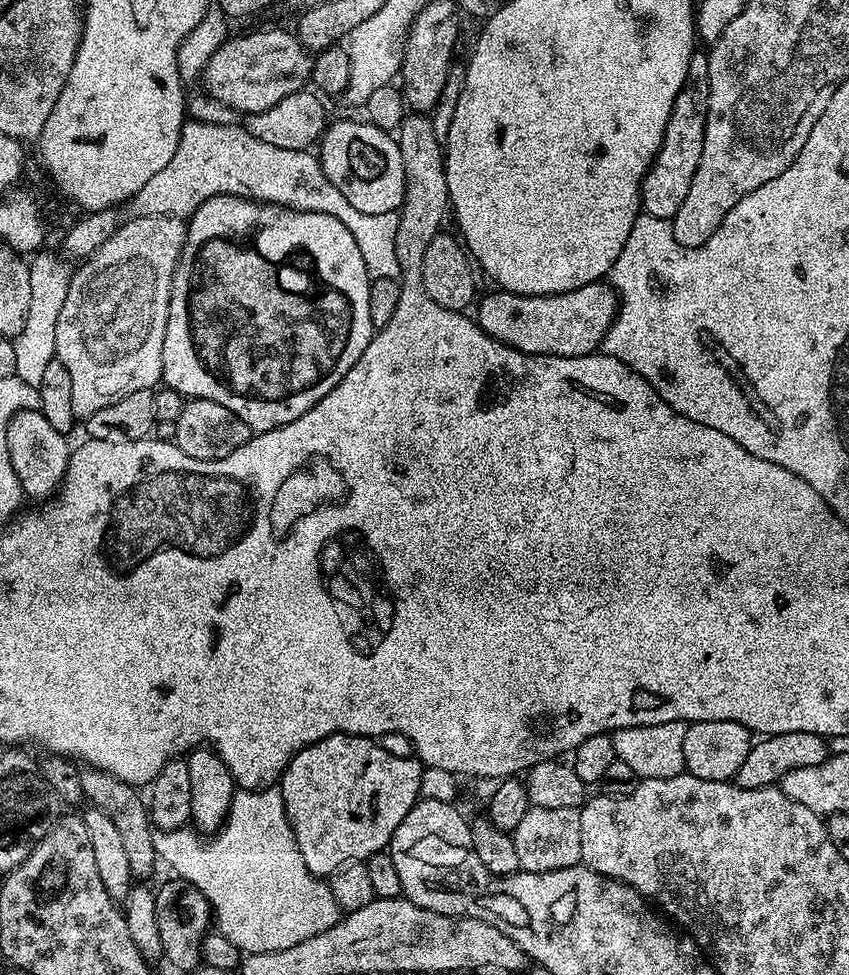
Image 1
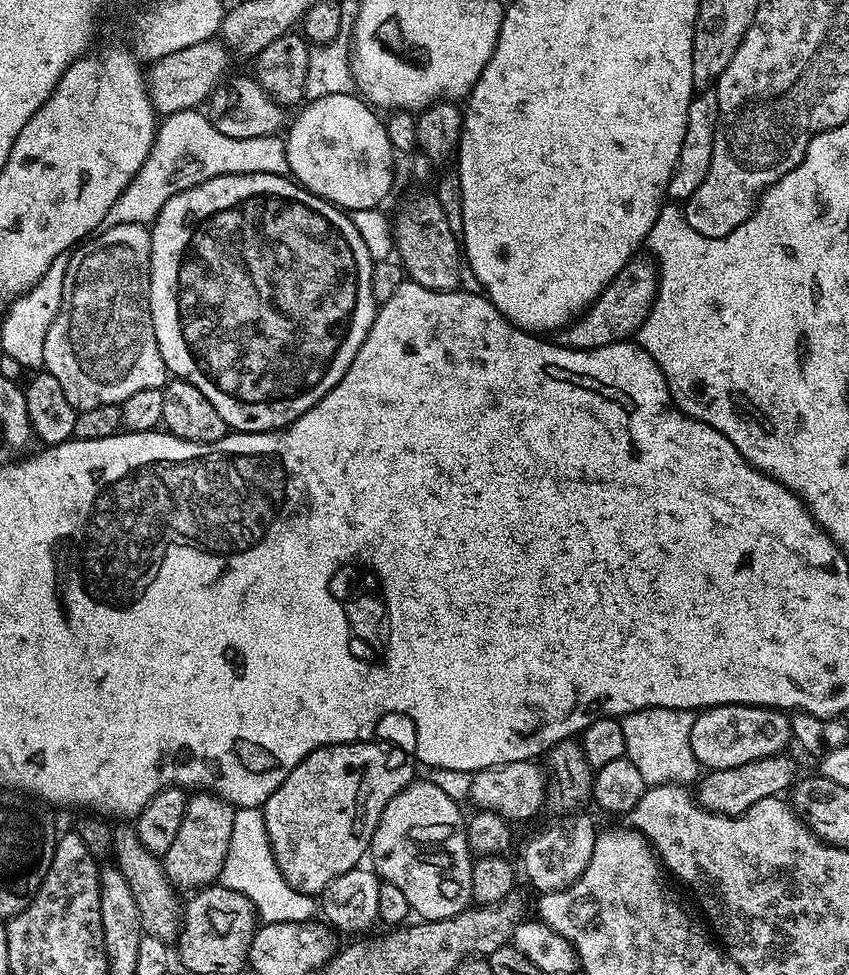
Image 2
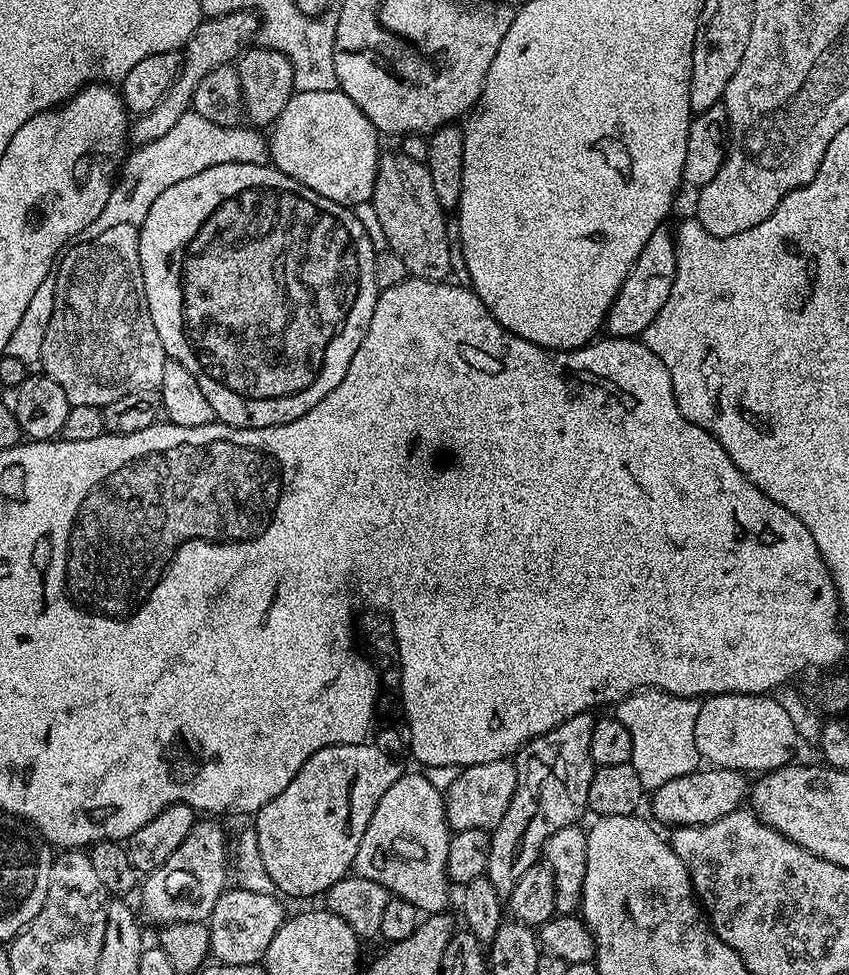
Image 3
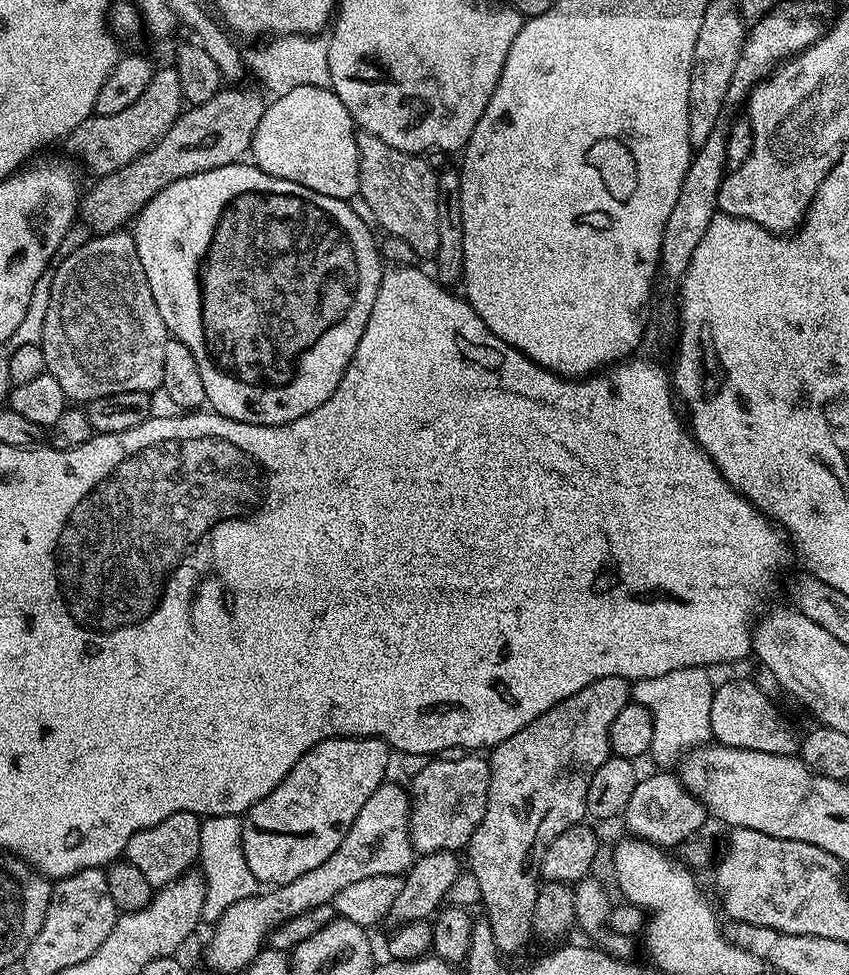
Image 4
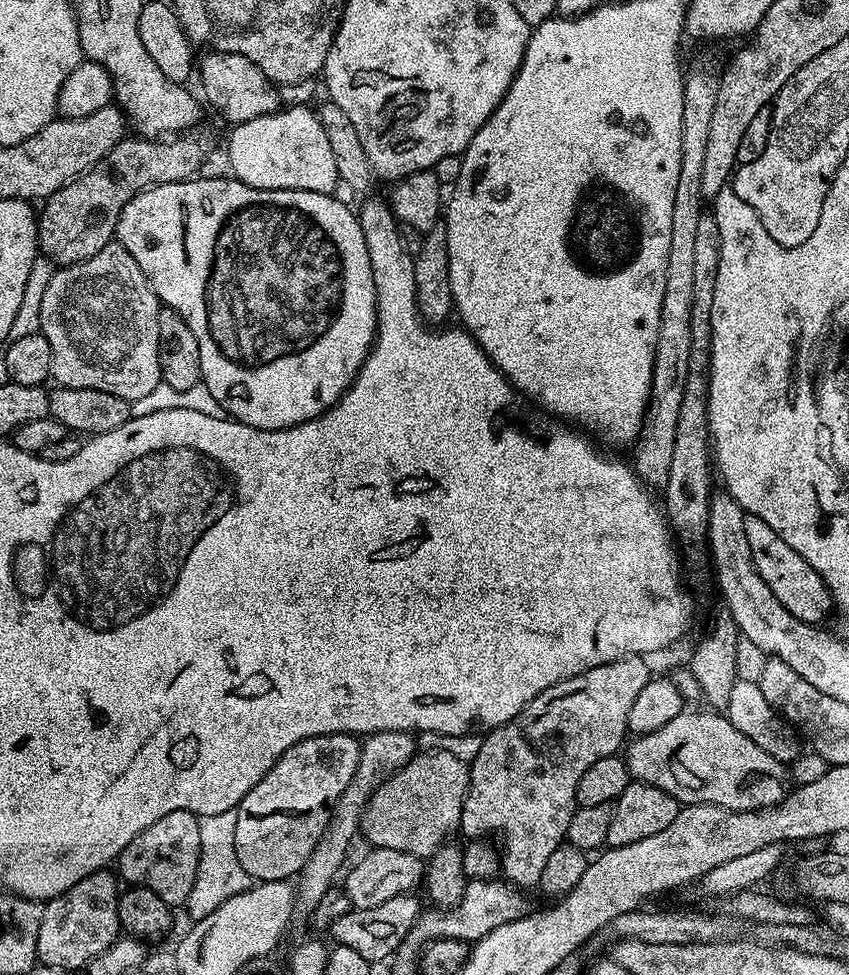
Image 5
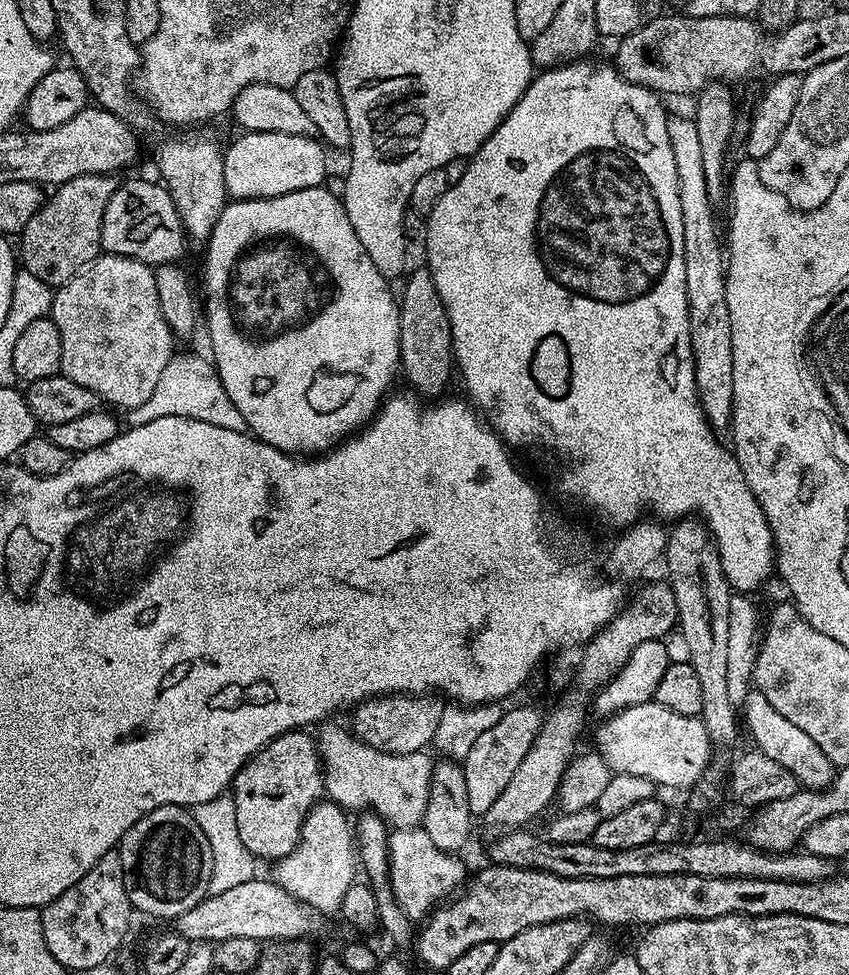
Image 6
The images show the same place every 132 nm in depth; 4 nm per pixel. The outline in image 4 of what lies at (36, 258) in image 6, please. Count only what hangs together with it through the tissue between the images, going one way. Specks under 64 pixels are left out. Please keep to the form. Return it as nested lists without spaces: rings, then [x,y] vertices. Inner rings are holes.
[[[242,86],[221,87],[220,92],[214,94],[214,98],[210,98],[210,102],[185,107],[181,111],[180,117],[174,122],[174,126],[170,126],[170,130],[166,130],[163,138],[150,151],[143,152],[138,158],[134,158],[134,162],[122,166],[122,170],[99,177],[95,181],[96,185],[89,192],[87,189],[80,201],[78,212],[83,223],[96,234],[119,232],[127,225],[124,224],[127,220],[128,223],[135,221],[140,211],[166,186],[187,176],[202,174],[206,170],[214,170],[218,166],[243,161],[249,155],[252,147],[254,130],[258,130],[258,122],[262,122],[266,100],[248,88],[238,87]]]

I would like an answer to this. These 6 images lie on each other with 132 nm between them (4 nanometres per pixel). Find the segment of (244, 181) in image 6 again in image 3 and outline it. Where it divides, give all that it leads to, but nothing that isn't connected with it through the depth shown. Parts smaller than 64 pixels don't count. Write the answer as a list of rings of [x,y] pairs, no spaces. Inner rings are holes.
[[[342,91],[296,92],[286,102],[286,110],[270,128],[270,160],[282,174],[294,178],[302,186],[330,198],[336,204],[363,206],[372,198],[378,162],[382,155],[381,137],[376,127],[362,114],[357,104]]]

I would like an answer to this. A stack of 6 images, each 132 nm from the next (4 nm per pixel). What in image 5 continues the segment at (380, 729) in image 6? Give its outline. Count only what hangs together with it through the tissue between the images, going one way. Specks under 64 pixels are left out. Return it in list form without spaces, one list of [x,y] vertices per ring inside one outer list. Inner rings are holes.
[[[374,732],[363,737],[358,770],[354,770],[350,786],[346,786],[346,790],[332,808],[332,817],[322,838],[318,838],[318,846],[314,846],[310,858],[304,863],[303,870],[298,873],[298,881],[300,880],[298,908],[301,913],[303,911],[304,914],[312,913],[316,909],[316,904],[322,902],[322,894],[326,894],[326,890],[330,890],[337,883],[345,867],[344,859],[348,856],[348,847],[361,831],[364,809],[367,808],[370,798],[376,793],[378,786],[386,783],[394,773],[402,770],[402,766],[406,766],[412,757],[417,755],[416,740],[417,737],[411,732]]]

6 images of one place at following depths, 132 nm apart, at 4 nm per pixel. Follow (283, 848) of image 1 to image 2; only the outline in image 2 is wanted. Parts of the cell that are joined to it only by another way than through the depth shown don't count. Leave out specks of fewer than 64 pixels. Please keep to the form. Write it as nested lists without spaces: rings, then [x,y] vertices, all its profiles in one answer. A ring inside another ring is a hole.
[[[238,808],[234,814],[234,834],[230,834],[230,850],[220,871],[219,883],[246,897],[255,914],[264,924],[292,923],[300,926],[312,915],[317,915],[318,900],[304,892],[294,890],[282,874],[272,853],[270,838],[266,834],[264,813],[259,808]]]

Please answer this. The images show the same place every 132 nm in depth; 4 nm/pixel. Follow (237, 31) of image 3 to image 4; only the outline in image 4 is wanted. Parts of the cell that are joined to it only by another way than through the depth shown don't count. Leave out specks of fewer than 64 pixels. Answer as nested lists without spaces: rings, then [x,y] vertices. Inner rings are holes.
[[[157,67],[152,73],[150,86],[146,86],[145,93],[142,98],[138,98],[138,102],[134,102],[134,106],[126,106],[126,110],[121,110],[118,114],[89,116],[67,137],[66,145],[93,172],[93,177],[108,176],[134,162],[134,158],[138,158],[143,152],[150,151],[163,138],[166,130],[174,126],[185,104],[182,82],[175,67]]]

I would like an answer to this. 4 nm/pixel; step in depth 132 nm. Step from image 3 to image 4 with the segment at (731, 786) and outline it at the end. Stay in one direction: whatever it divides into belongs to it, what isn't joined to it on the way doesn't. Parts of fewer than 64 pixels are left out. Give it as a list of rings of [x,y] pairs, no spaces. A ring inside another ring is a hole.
[[[656,770],[653,776],[637,779],[634,794],[630,794],[630,802],[626,806],[622,823],[629,828],[631,835],[637,840],[649,840],[659,848],[672,850],[672,847],[683,845],[697,835],[696,832],[710,820],[707,808],[680,781],[679,775],[668,770]]]

